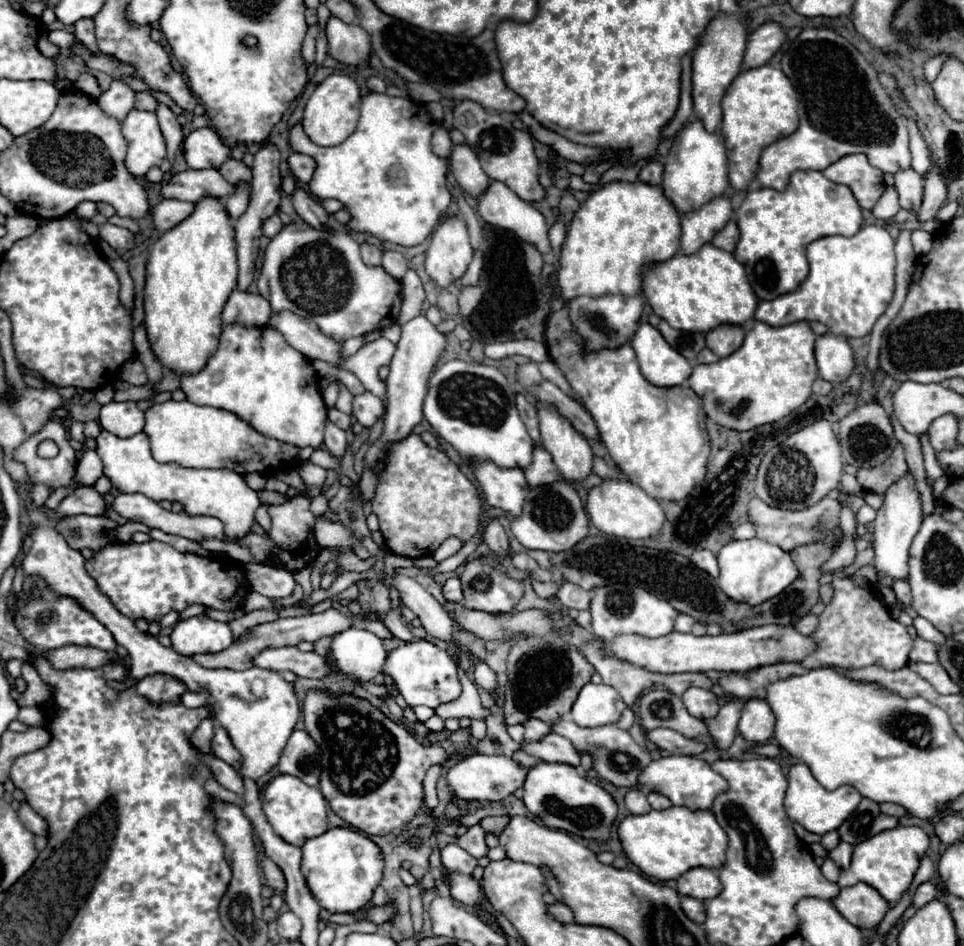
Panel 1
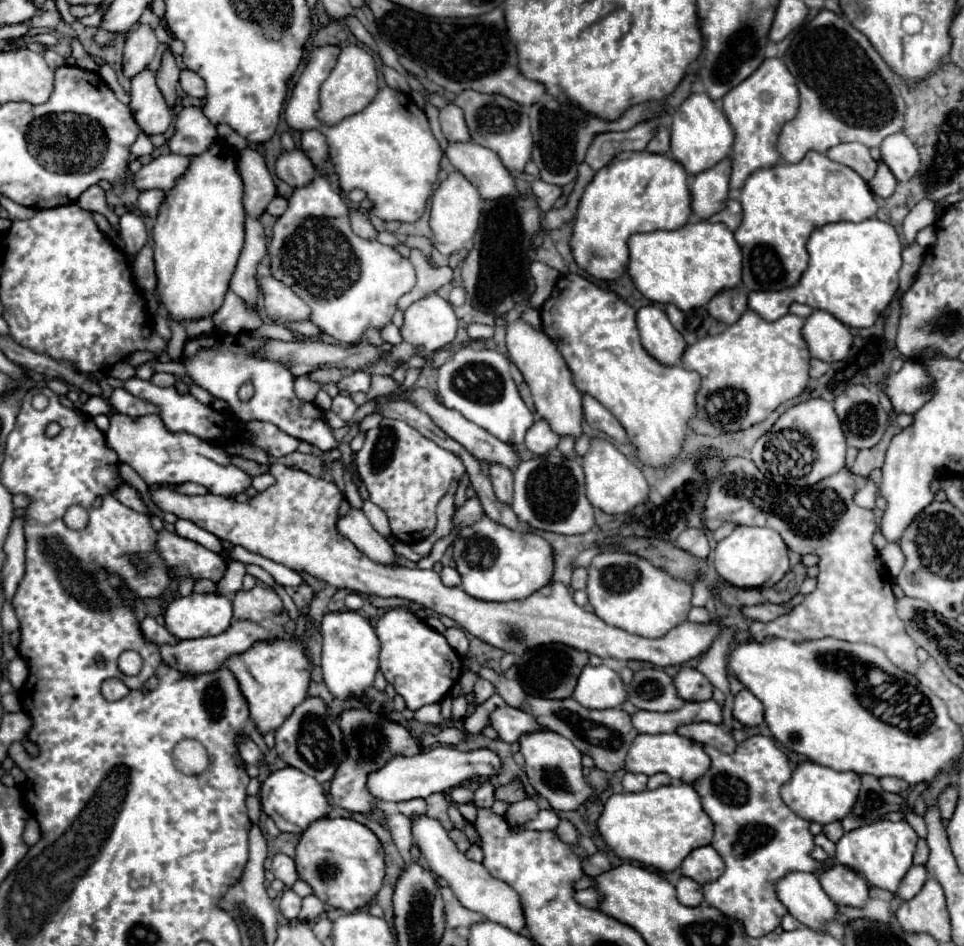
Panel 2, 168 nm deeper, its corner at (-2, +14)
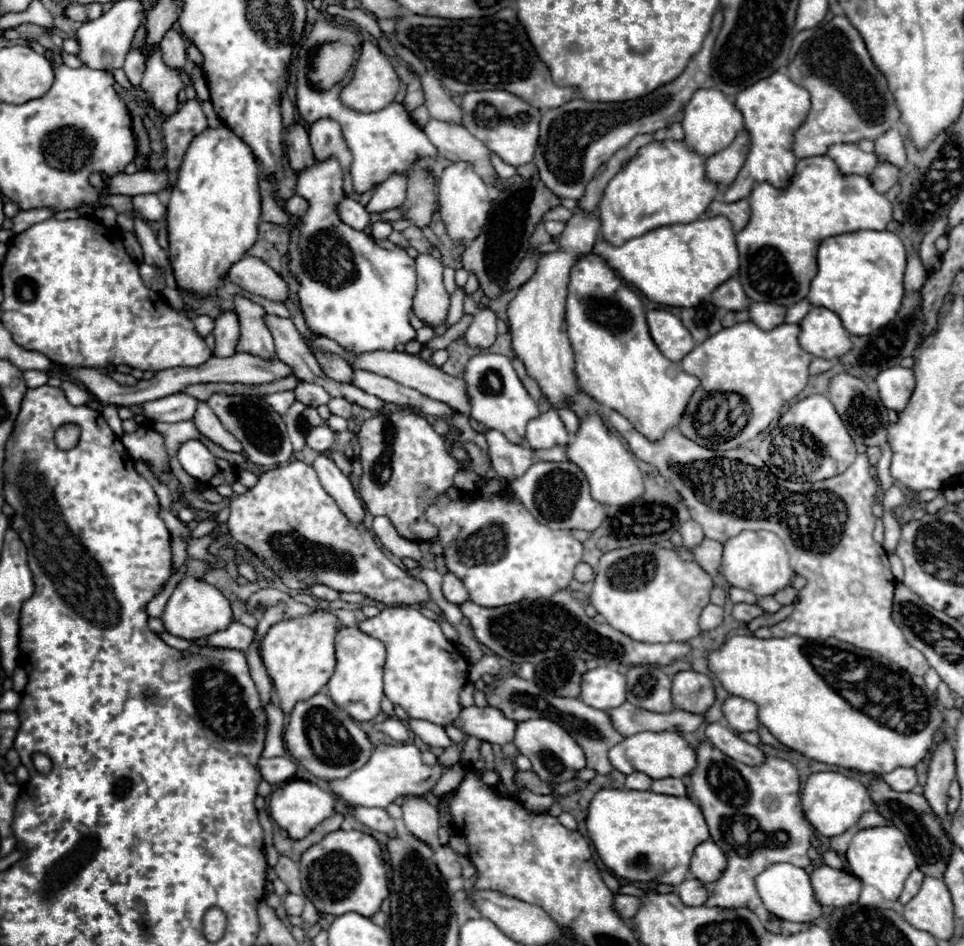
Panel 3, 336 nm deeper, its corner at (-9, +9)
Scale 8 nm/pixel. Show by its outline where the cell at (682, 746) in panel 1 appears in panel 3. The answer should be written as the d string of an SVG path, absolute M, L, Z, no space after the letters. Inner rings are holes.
M708 723L706 739L734 761L746 765L760 765L764 761L764 753L758 747L742 741L732 729L724 727L722 723Z

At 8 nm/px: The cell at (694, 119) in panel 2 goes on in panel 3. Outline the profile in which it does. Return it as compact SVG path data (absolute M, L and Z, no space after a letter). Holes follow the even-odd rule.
M704 89L704 91L696 91L696 95L692 97L692 103L684 107L682 127L686 135L684 139L686 147L696 151L700 157L712 157L720 153L724 147L728 147L732 139L736 139L736 135L744 129L744 123L742 123L740 111L736 111L732 101L722 91Z

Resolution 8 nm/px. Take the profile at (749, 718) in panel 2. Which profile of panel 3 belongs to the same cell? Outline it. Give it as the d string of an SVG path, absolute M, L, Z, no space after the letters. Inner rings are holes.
M730 697L722 705L722 711L734 731L756 731L760 727L758 707L756 707L756 703L748 701L748 699Z

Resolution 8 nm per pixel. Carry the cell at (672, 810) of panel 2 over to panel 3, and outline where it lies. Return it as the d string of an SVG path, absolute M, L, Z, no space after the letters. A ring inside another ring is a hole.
M600 789L588 807L586 827L590 839L608 869L616 873L616 877L624 877L630 881L646 881L646 883L668 883L680 885L690 867L690 859L694 849L710 839L706 819L688 797L672 797L658 795L654 791L630 791L630 789Z

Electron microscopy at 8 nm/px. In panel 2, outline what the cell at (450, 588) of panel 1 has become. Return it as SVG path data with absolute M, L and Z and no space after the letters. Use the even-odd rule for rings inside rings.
M443 568L441 570L441 580L445 586L459 586L461 584L461 576L455 568Z

